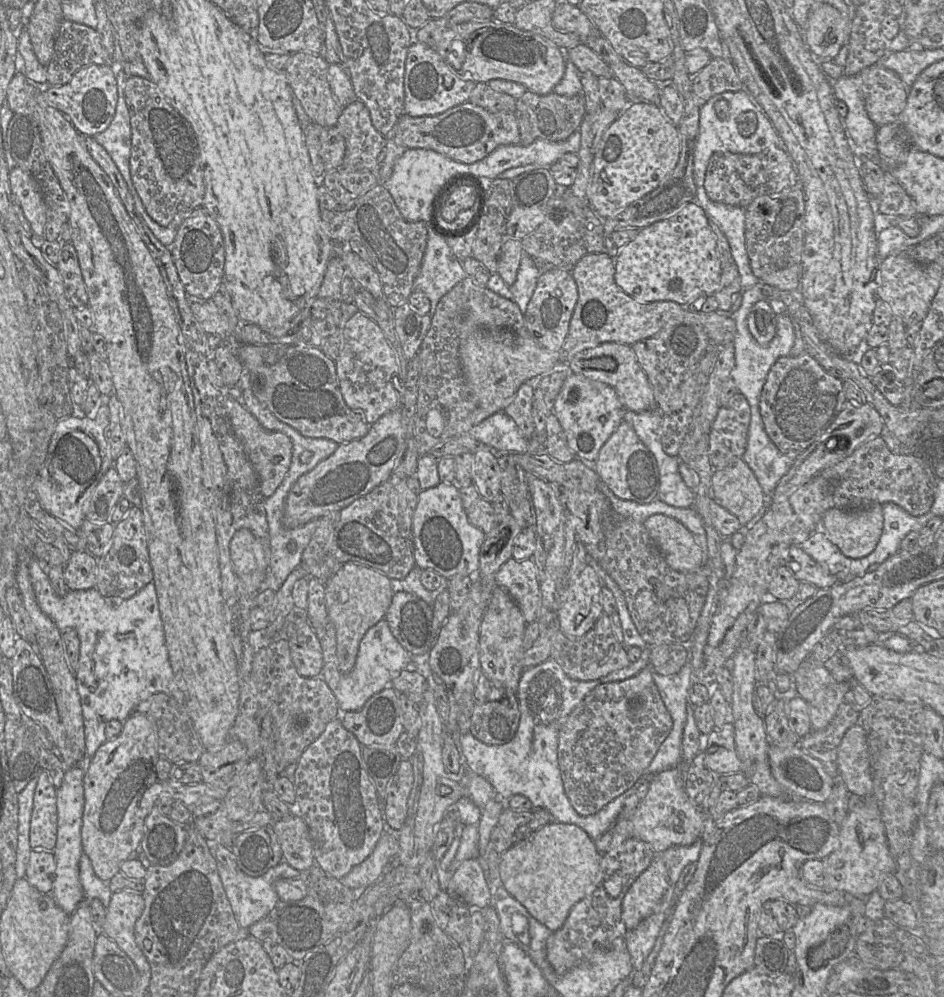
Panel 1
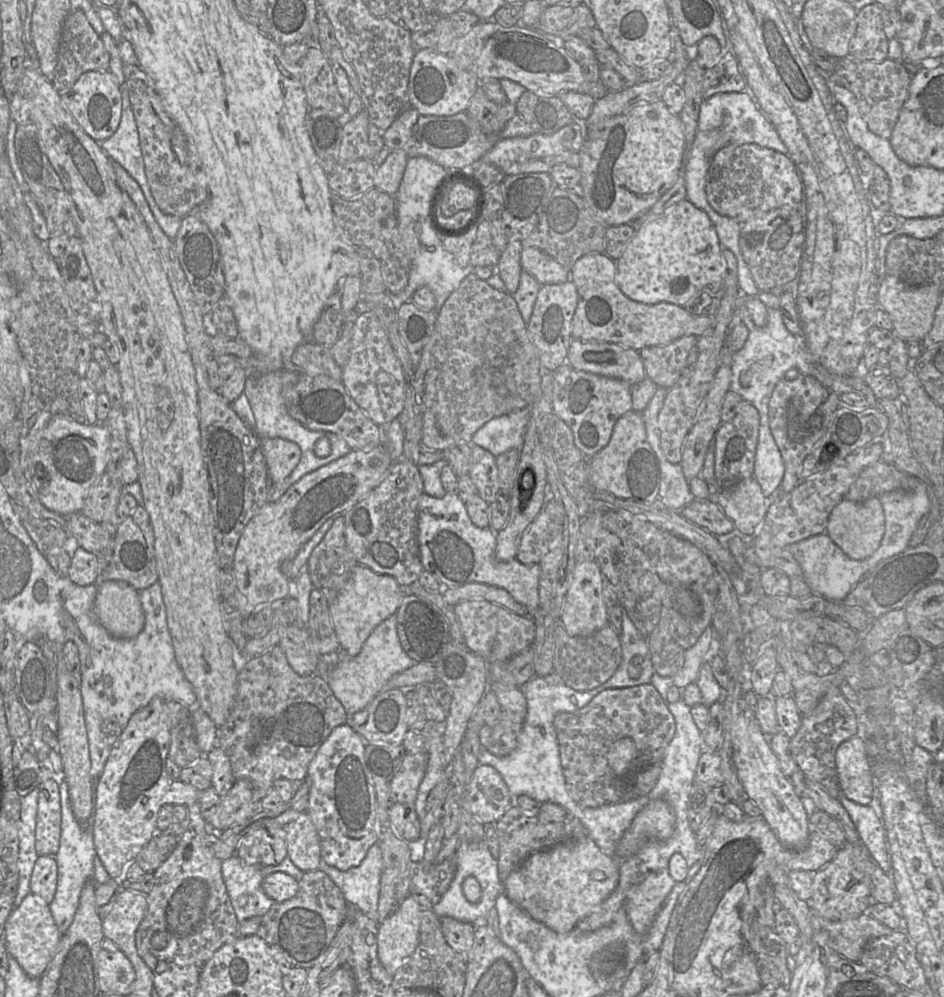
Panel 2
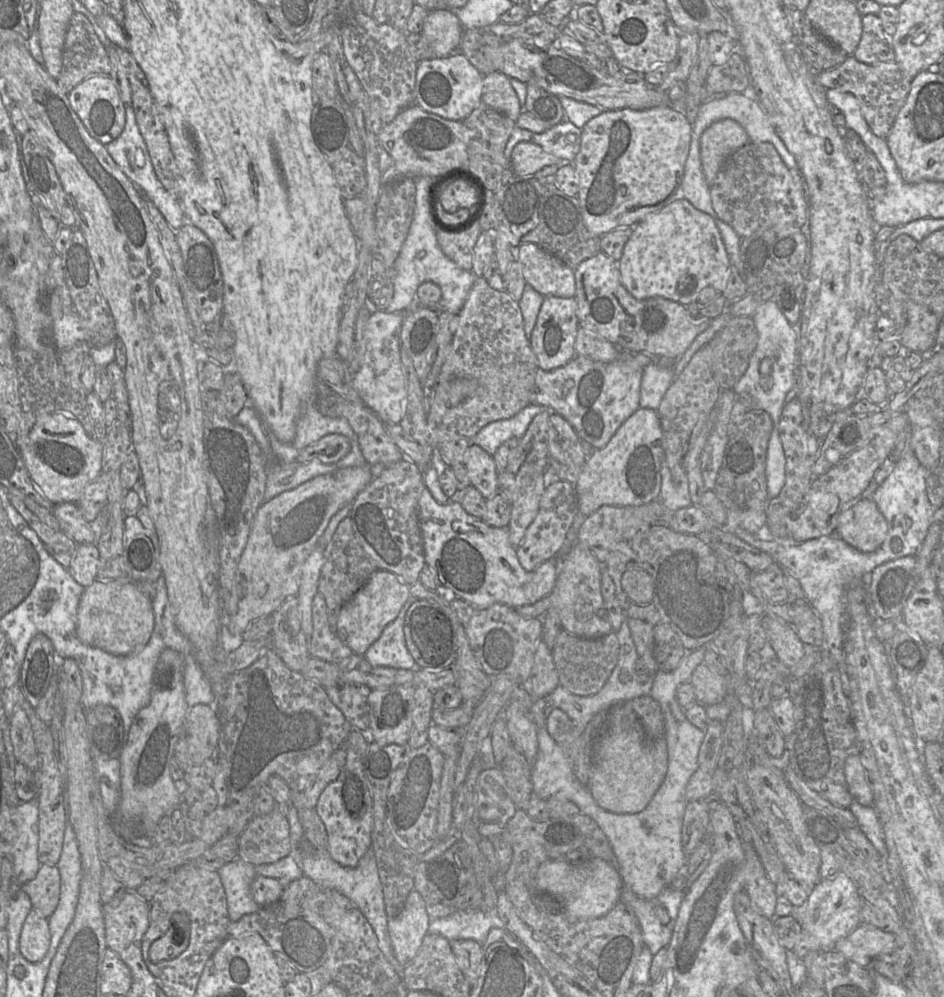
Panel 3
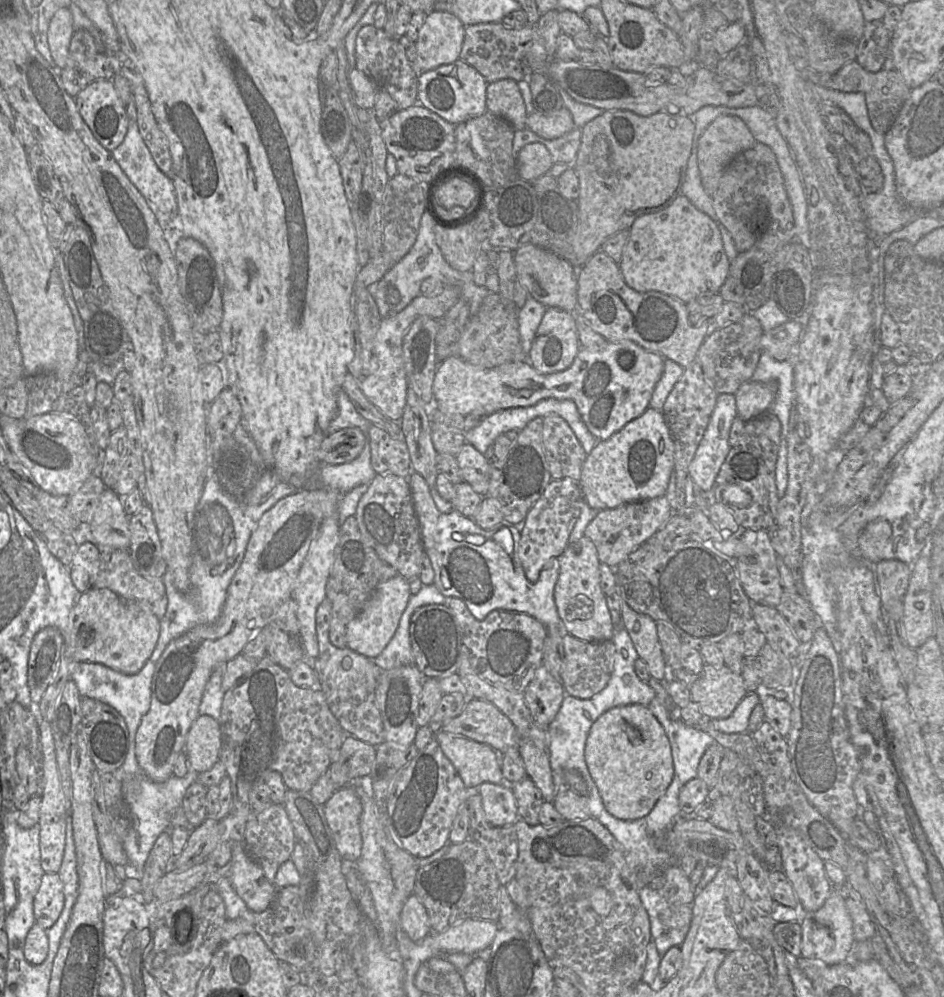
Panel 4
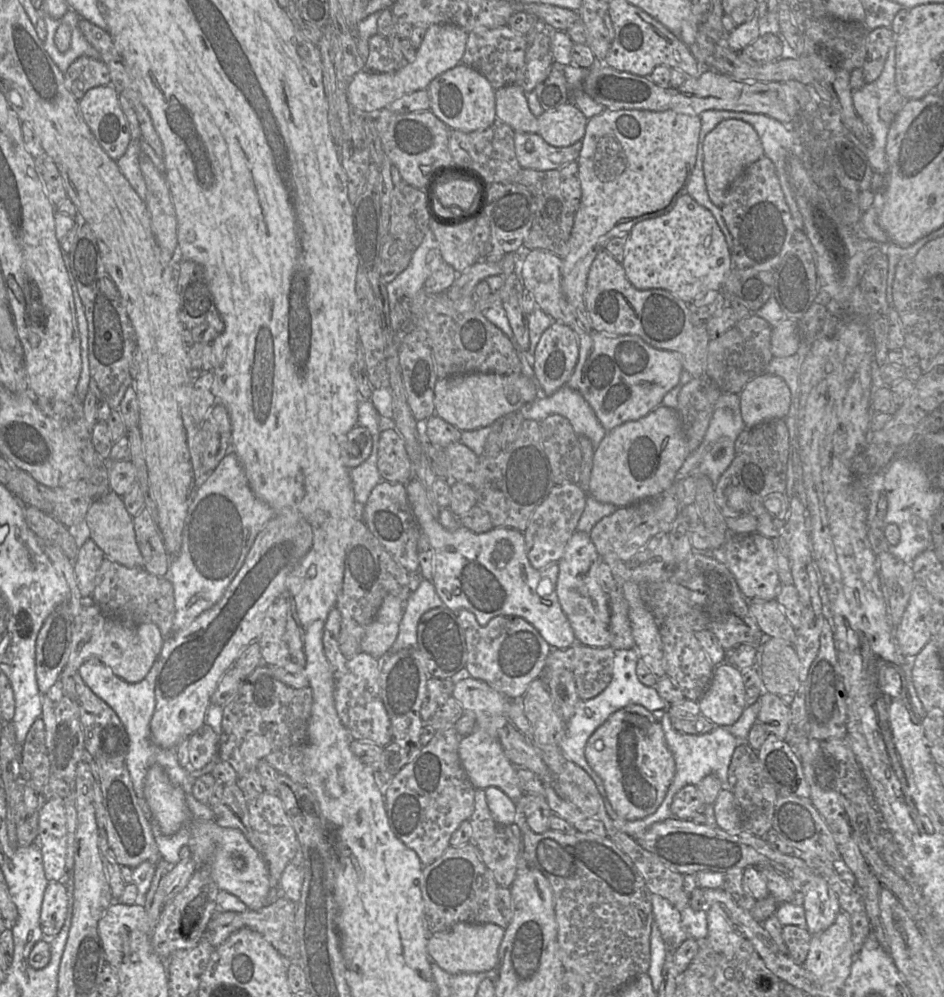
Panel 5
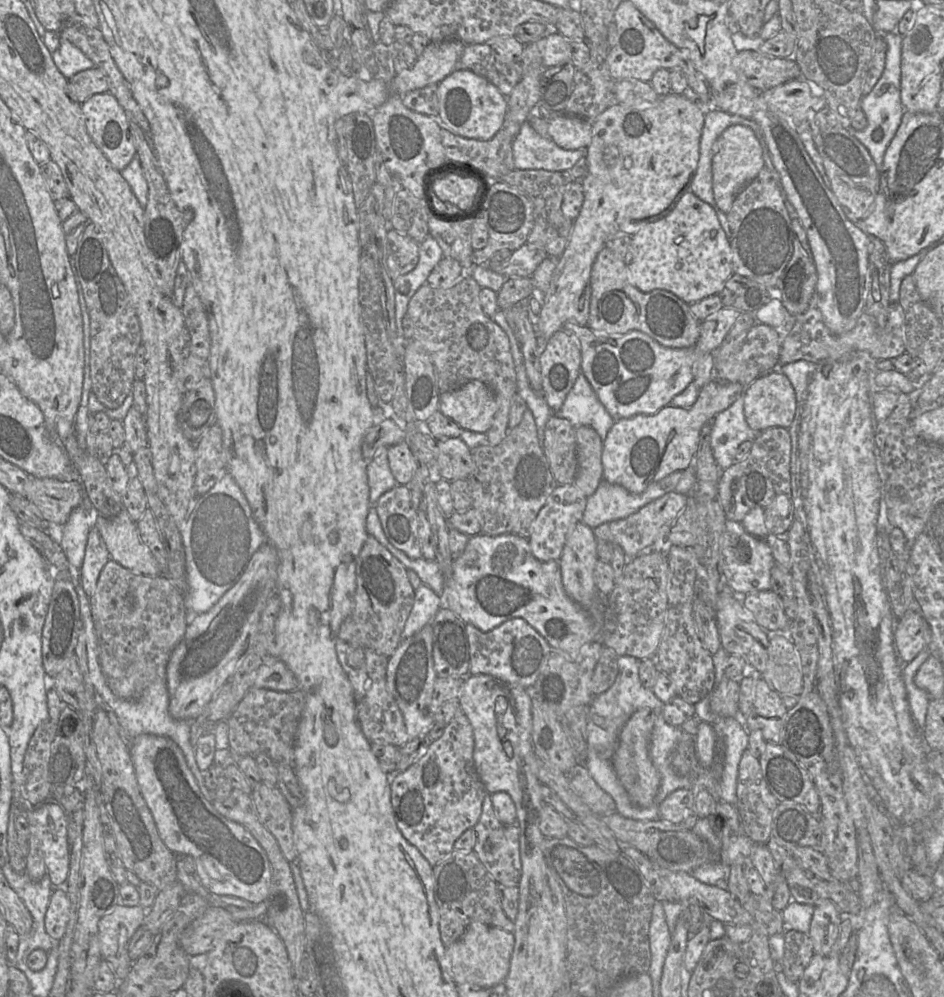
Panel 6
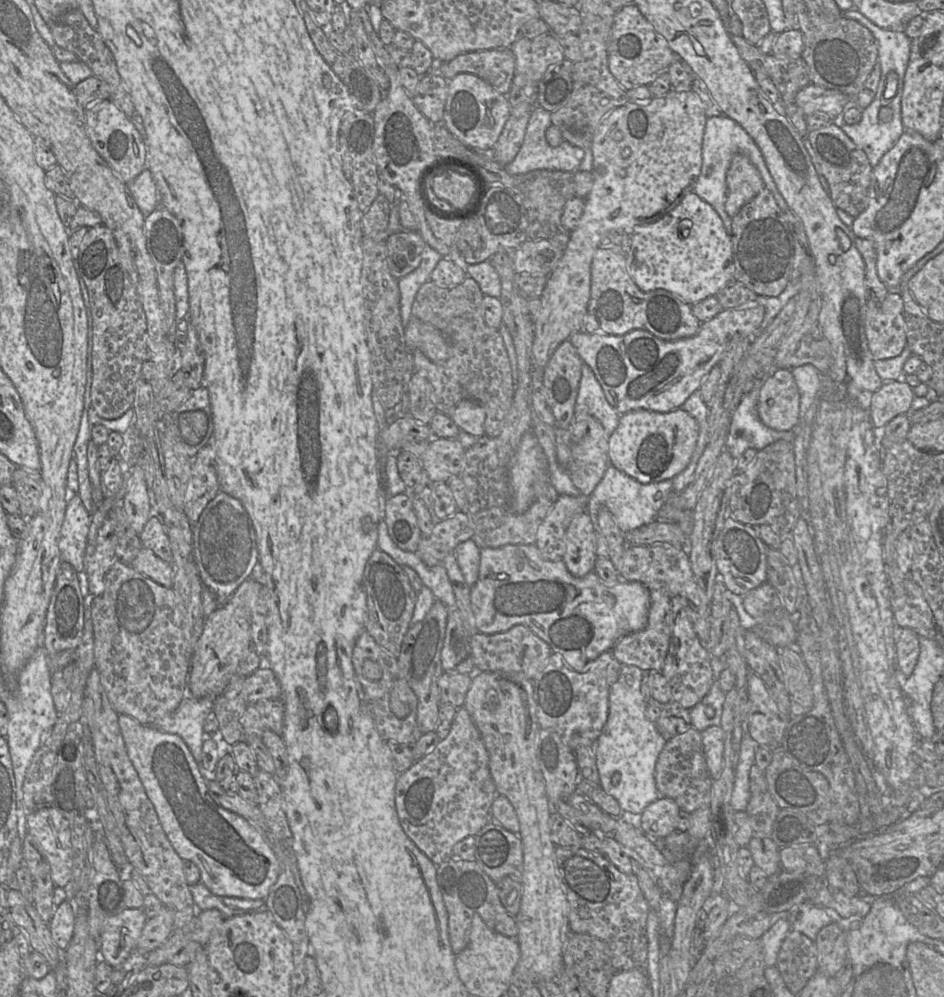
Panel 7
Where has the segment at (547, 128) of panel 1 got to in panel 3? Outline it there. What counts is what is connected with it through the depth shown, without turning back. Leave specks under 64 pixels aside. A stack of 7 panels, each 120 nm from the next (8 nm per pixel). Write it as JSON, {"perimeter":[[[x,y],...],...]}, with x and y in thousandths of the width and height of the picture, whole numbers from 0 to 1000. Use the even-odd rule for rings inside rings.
{"perimeter":[[[558,84],[557,112],[573,120],[581,129],[600,119],[591,96],[569,84]]]}

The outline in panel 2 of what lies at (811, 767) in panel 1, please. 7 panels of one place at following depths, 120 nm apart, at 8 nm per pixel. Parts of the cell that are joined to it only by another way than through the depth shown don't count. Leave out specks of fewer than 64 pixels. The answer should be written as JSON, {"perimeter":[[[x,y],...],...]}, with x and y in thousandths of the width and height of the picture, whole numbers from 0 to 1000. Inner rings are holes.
{"perimeter":[[[853,781],[853,790],[849,800],[860,812],[870,812],[882,819],[894,834],[897,846],[912,845],[908,831],[893,807],[888,801],[881,800],[869,786]]]}

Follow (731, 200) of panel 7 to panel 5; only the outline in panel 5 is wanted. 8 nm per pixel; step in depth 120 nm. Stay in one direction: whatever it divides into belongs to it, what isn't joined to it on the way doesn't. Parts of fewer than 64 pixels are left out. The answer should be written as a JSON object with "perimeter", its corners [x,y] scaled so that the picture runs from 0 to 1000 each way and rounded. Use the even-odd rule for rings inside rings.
{"perimeter":[[[769,119],[748,135],[745,153],[749,194],[754,204],[764,208],[773,185],[790,168],[809,156],[809,149],[802,132],[793,123],[783,119]]]}

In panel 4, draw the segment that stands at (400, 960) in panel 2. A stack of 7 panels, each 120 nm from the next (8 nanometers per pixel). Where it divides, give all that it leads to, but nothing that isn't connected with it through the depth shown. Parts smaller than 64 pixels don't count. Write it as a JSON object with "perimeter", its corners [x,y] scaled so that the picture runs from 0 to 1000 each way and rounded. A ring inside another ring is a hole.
{"perimeter":[[[439,896],[428,906],[424,917],[423,933],[439,945],[446,944],[458,934],[452,914]]]}

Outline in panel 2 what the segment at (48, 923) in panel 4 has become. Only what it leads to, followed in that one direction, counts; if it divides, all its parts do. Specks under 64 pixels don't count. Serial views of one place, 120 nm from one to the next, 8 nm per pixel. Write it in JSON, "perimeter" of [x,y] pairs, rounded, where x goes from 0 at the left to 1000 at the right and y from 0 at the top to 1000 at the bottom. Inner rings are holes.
{"perimeter":[[[40,859],[32,881],[32,896],[53,907],[58,898],[59,888],[59,863],[53,859]]]}

